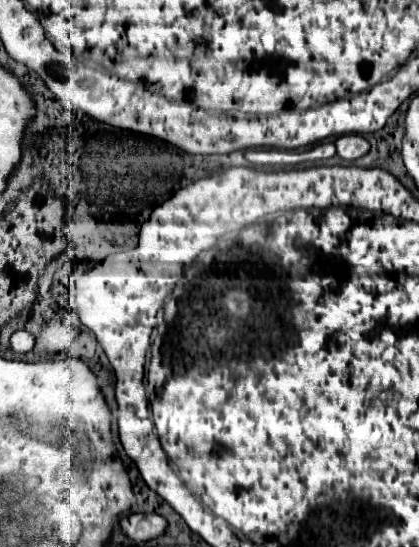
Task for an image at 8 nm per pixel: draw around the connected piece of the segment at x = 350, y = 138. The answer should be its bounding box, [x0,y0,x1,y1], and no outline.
[335,134,369,160]

